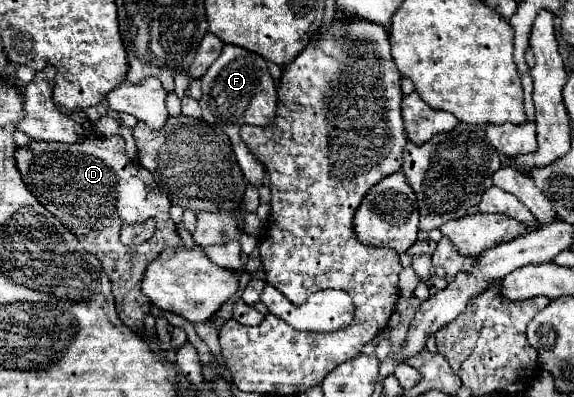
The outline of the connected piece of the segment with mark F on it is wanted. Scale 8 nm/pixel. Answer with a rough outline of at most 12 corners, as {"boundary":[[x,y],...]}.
{"boundary":[[226,44],[202,80],[202,118],[224,128],[254,186],[264,168],[240,138],[270,126],[266,60]]}

